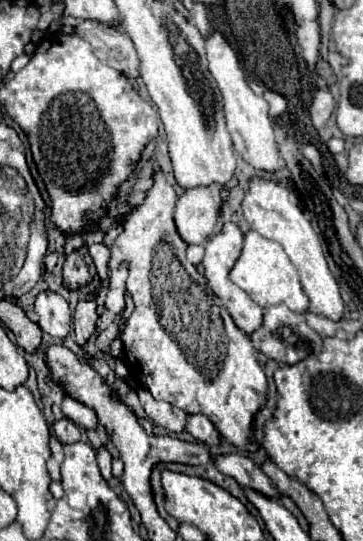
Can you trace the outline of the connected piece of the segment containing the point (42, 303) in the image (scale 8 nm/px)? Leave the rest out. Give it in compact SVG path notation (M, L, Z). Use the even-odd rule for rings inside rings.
M42 292L36 298L34 310L38 314L38 326L42 328L42 332L46 332L52 338L64 340L70 332L70 324L72 324L72 312L66 304L66 300L56 294L56 292Z

